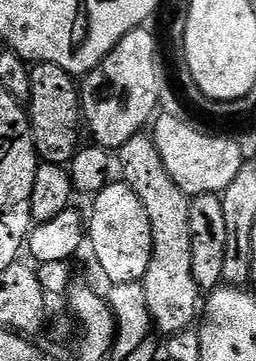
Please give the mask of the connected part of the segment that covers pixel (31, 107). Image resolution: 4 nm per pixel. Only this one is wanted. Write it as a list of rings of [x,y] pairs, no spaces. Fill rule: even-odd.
[[[36,63],[31,66],[30,95],[26,112],[32,127],[32,141],[36,145],[36,156],[46,165],[67,166],[78,152],[80,129],[82,133],[82,110],[80,90],[73,74],[62,71],[54,63]]]

